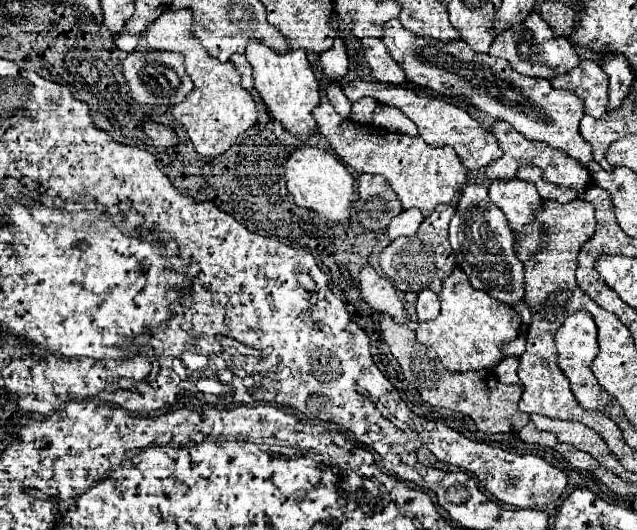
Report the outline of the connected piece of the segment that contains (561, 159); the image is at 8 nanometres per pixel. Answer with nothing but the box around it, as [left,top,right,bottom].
[486,120,590,198]

